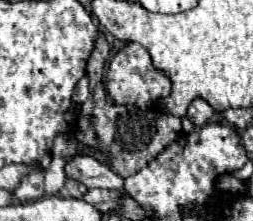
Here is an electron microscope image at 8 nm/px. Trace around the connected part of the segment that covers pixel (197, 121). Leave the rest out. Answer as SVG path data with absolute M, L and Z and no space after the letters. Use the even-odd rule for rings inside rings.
M193 99L193 101L189 103L187 119L189 119L195 127L203 127L213 115L215 115L215 111L213 111L213 107L211 107L205 99Z

